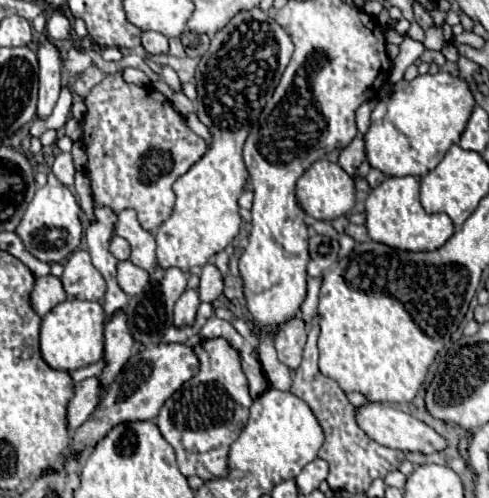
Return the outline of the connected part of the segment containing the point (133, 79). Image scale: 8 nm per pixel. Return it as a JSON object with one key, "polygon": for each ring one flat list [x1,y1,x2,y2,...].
{"polygon":[[125,69,125,71,123,71,123,79,125,79,127,83,139,85,139,87,149,87,149,85,151,85,151,81,147,79,147,75,145,75,143,71,139,71,139,69]]}

